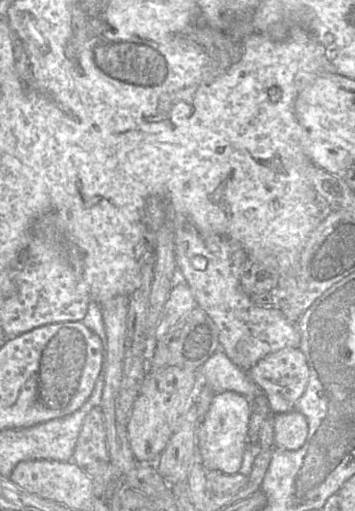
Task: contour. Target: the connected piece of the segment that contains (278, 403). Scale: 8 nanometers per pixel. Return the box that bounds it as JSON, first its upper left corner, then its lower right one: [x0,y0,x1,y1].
[247,347,309,414]

